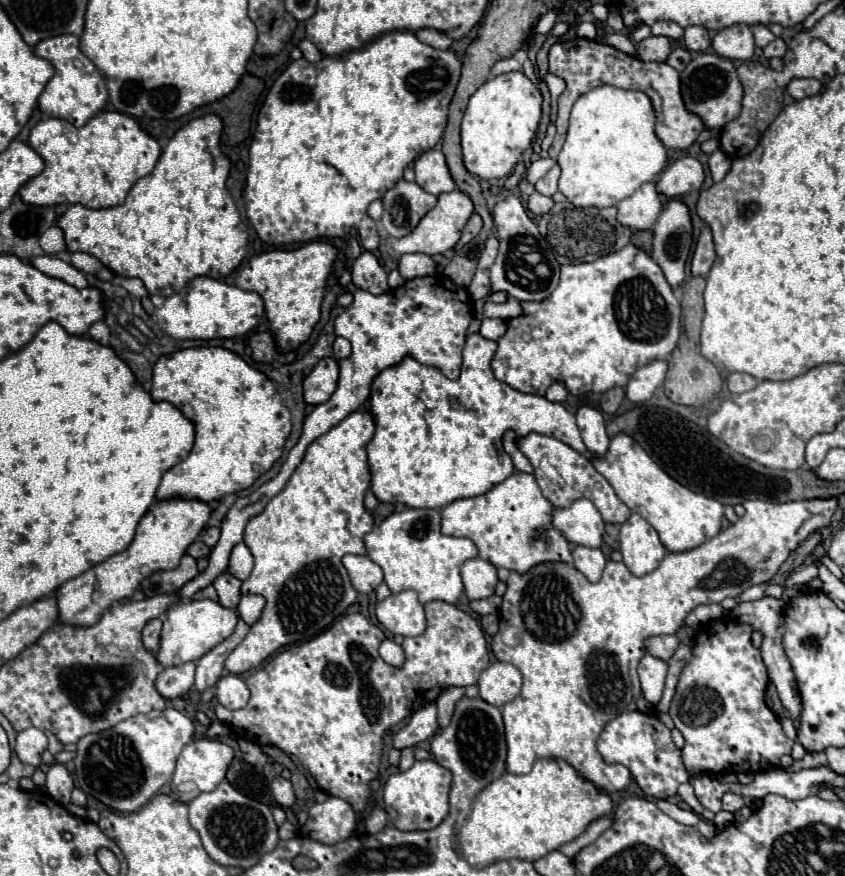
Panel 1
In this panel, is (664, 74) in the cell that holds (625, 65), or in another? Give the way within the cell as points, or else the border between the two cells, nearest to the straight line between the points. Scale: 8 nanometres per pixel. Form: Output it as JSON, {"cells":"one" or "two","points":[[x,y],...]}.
{"cells":"one","points":[[644,80],[653,76],[667,82]]}

